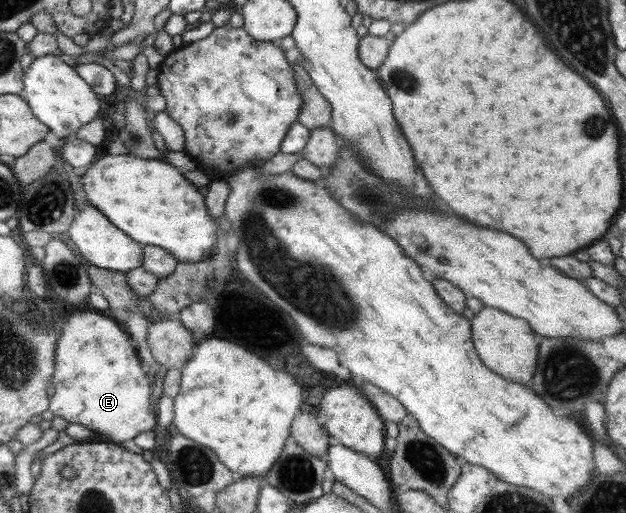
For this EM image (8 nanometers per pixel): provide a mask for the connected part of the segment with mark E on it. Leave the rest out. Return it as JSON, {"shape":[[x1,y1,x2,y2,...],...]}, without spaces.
{"shape":[[79,310,69,315,57,340,54,363,55,372,50,381,55,394,50,399,49,411,55,416,66,419,69,424,81,423,94,433,103,433,117,445,123,445,138,433,159,430,156,414,149,403,153,377,145,371,133,339,125,330,121,330,115,319,103,316,100,311]]}

